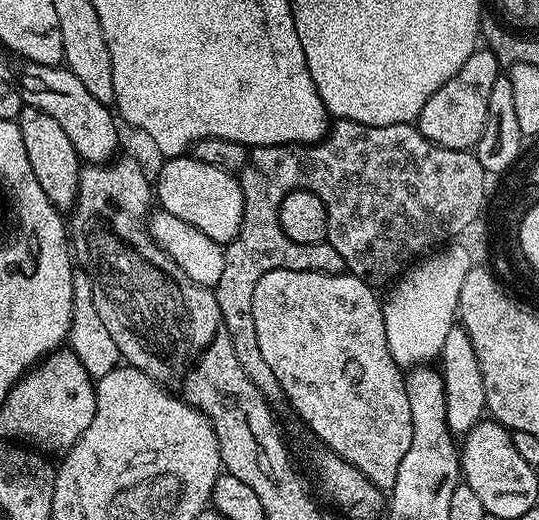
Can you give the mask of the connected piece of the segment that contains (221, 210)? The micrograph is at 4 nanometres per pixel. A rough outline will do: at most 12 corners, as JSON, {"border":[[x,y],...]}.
{"border":[[169,157],[160,210],[228,245],[240,233],[238,176]]}

